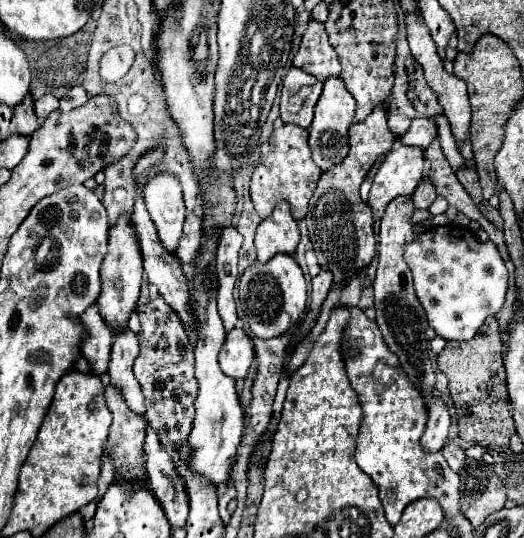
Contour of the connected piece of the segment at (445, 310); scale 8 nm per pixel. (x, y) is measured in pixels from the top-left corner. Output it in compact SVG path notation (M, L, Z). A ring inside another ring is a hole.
M454 225L430 227L418 233L406 247L404 259L414 277L416 295L428 315L430 327L446 341L468 341L476 335L486 317L496 315L504 305L508 269L492 241L478 241L468 229Z

